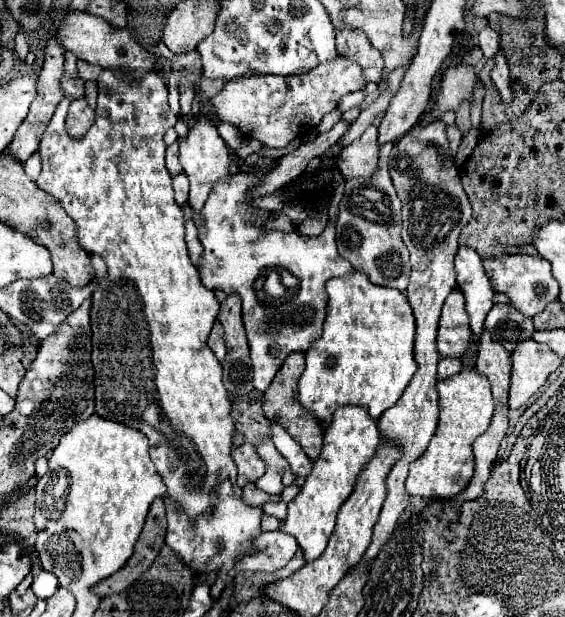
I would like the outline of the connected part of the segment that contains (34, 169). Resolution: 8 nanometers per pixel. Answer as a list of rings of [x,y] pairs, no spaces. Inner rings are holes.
[[[34,153],[26,163],[24,163],[24,173],[32,179],[32,181],[36,181],[38,179],[38,175],[40,175],[40,157],[38,157],[38,153]]]

